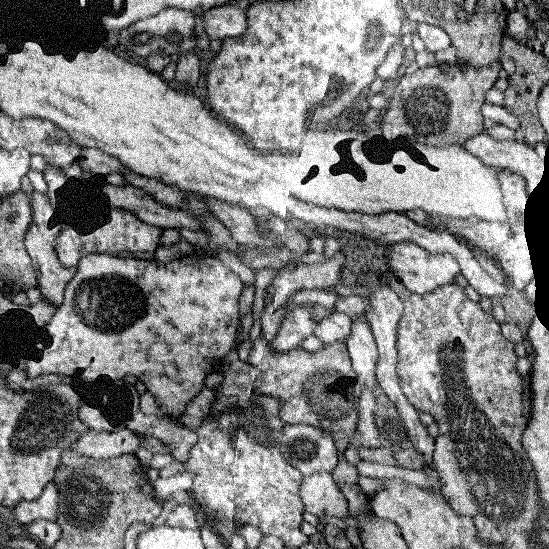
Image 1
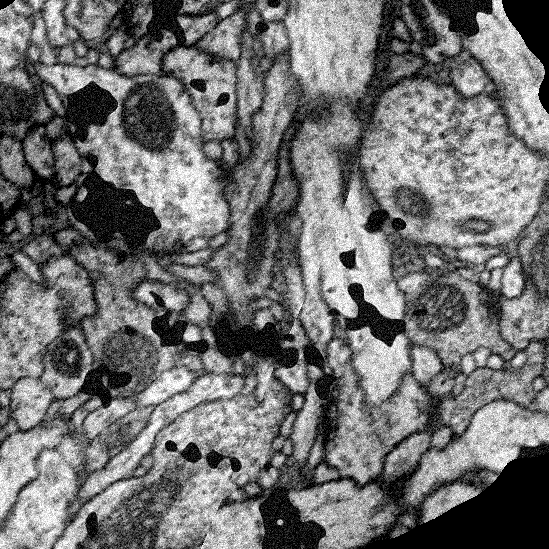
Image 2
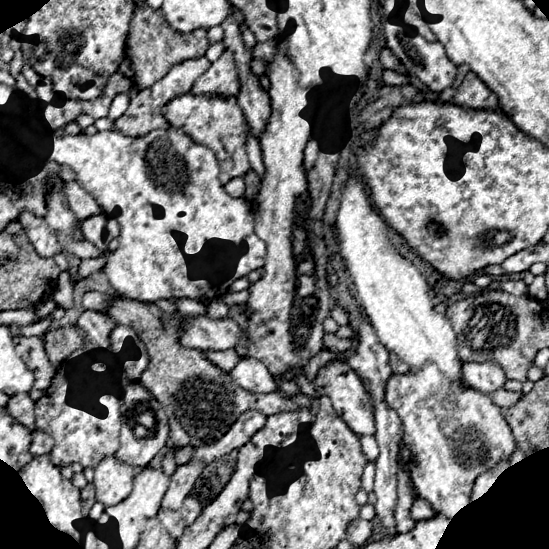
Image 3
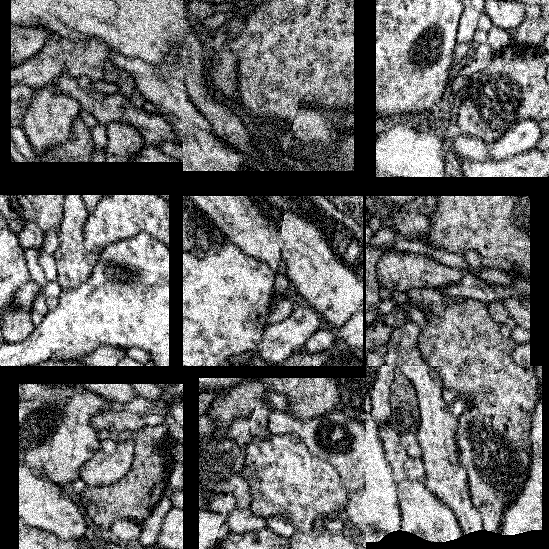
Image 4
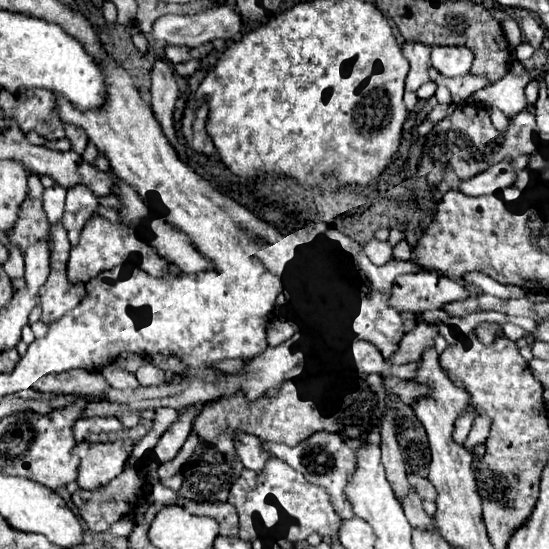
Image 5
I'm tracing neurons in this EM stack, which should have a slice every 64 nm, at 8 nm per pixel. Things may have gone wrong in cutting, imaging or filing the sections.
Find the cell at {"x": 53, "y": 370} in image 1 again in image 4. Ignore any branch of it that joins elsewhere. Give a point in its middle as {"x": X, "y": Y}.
{"x": 198, "y": 308}

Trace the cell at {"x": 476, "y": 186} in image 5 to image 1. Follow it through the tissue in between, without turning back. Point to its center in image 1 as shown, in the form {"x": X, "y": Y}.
{"x": 518, "y": 158}

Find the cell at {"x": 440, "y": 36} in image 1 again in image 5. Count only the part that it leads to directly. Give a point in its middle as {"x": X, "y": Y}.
{"x": 453, "y": 62}

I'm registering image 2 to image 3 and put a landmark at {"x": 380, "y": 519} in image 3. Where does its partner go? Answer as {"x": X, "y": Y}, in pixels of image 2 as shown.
{"x": 288, "y": 472}

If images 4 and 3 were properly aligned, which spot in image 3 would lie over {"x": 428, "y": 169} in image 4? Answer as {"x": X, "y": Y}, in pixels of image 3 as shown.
{"x": 394, "y": 324}

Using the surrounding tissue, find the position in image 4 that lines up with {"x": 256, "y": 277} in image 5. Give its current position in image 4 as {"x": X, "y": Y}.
{"x": 250, "y": 275}

